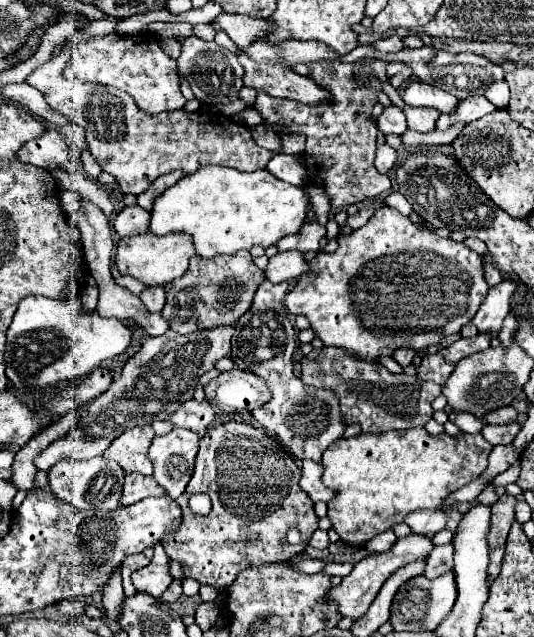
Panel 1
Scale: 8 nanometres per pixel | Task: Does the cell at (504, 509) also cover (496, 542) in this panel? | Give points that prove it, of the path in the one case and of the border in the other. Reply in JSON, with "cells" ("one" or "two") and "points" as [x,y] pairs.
{"cells":"one","points":[[501,526]]}

